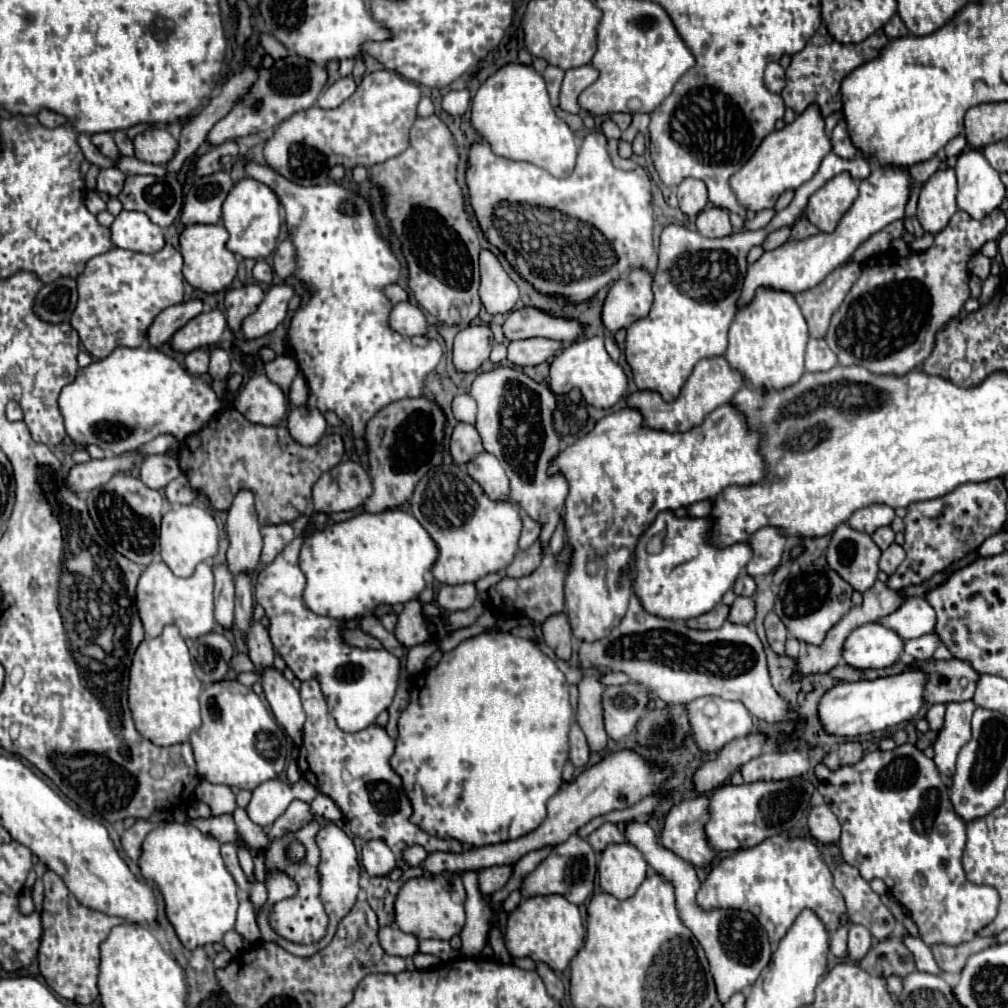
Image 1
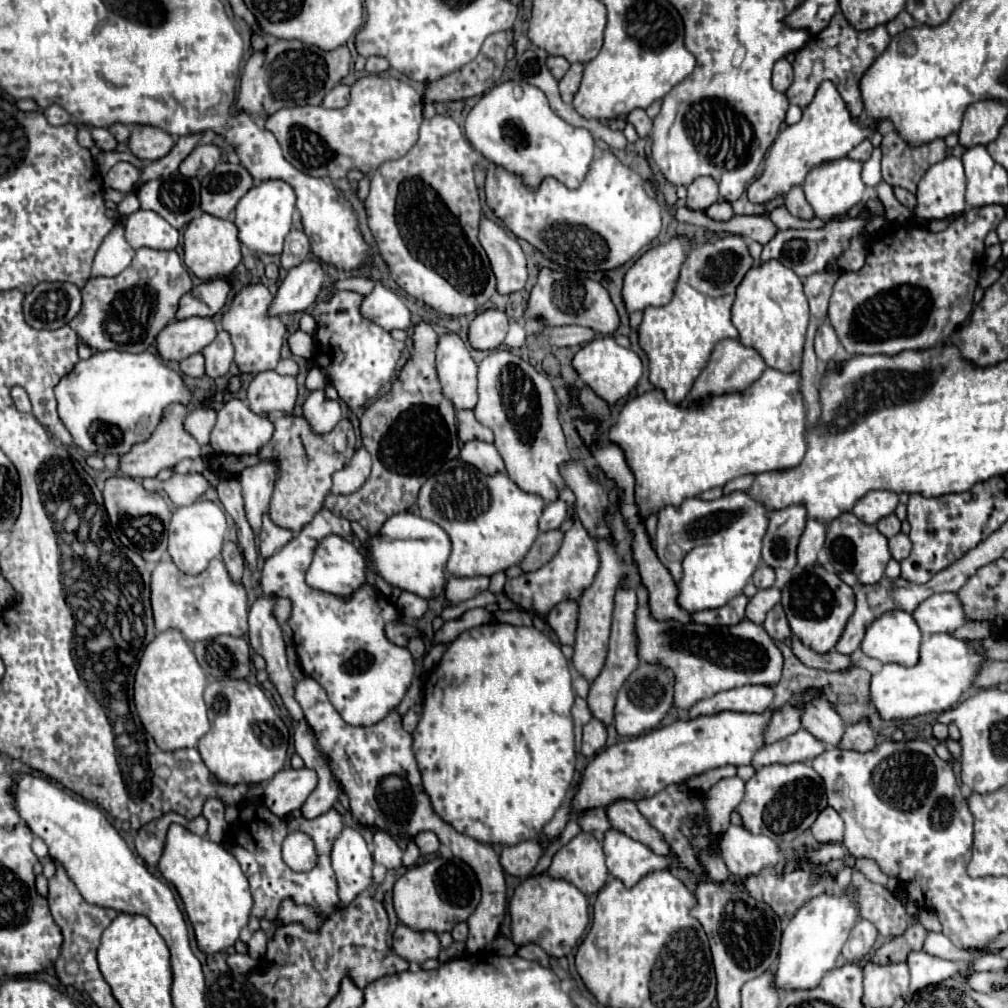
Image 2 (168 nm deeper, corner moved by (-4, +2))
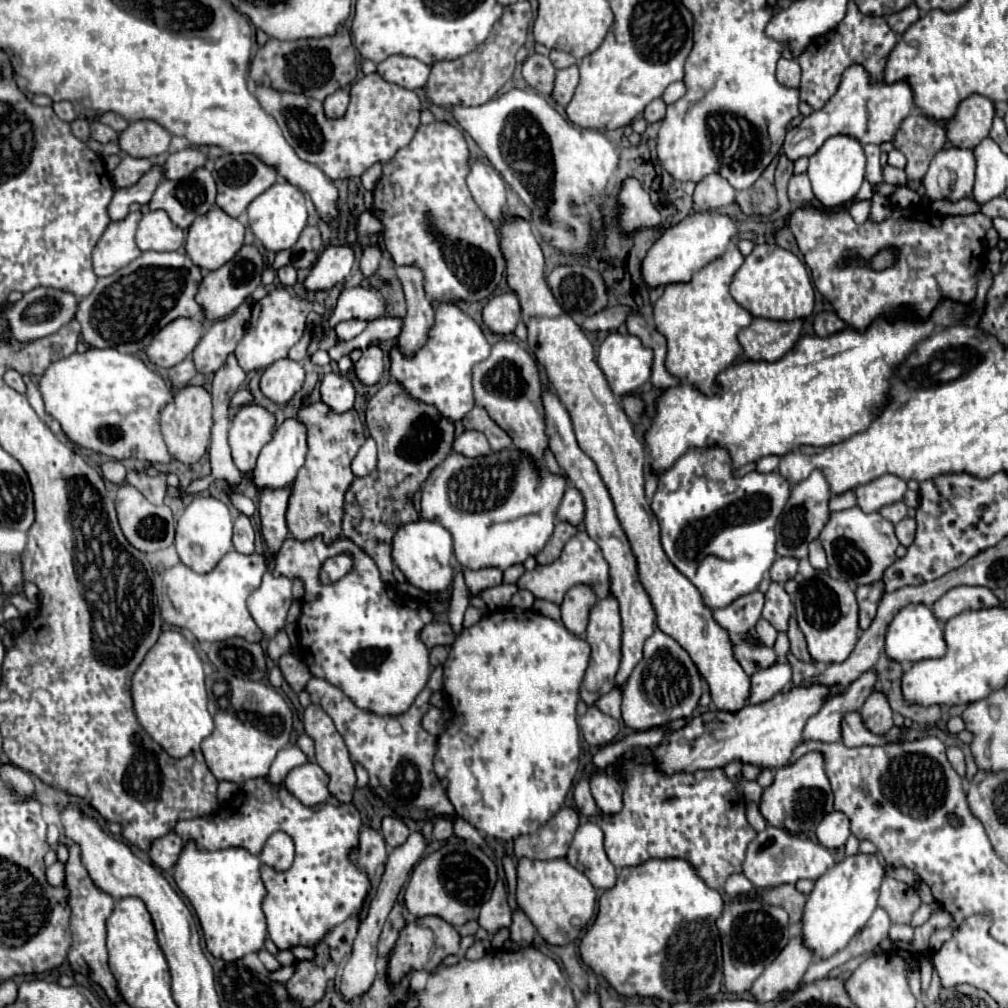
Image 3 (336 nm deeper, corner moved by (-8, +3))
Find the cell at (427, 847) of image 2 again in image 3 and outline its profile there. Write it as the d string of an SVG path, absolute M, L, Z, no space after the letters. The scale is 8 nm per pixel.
M439 818L433 826L433 836L437 840L447 840L451 834L453 834L453 822L447 818Z

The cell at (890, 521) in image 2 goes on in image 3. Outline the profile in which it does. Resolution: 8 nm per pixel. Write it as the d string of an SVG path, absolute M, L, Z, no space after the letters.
M901 500L901 502L895 502L895 504L883 506L879 512L881 512L881 516L883 516L885 520L891 520L891 524L897 524L899 520L903 520L903 518L907 516L907 506L905 506L903 500Z

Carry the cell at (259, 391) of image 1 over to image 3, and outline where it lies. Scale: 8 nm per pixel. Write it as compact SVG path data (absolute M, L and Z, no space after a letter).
M285 358L265 368L265 372L261 374L259 388L271 402L283 406L301 390L303 382L305 382L303 366L299 362Z

